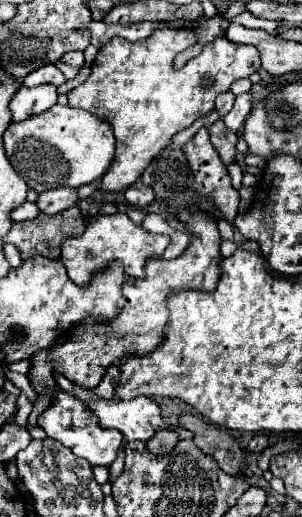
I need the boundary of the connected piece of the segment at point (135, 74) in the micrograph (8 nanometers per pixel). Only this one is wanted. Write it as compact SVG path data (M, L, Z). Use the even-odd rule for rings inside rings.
M159 25L147 39L135 43L123 37L113 37L99 49L87 81L67 93L71 107L85 109L113 127L117 151L113 165L103 177L101 189L123 191L135 183L151 159L169 145L175 133L211 113L219 93L225 93L233 81L249 77L261 67L259 51L253 45L241 45L227 37L217 37L215 41L205 43L199 57L175 71L175 55L195 43L195 29L175 29L169 25ZM203 79L209 79L211 87L203 87Z

